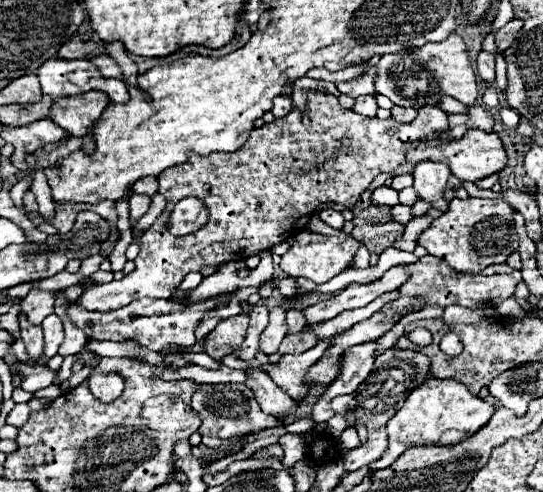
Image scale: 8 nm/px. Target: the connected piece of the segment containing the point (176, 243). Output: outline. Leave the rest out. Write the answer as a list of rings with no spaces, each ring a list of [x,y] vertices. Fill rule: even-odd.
[[[305,93],[305,109],[291,109],[285,117],[255,127],[241,149],[203,157],[191,153],[187,163],[165,169],[157,181],[167,207],[141,235],[135,271],[121,281],[93,285],[93,289],[83,291],[77,303],[89,311],[113,311],[141,297],[171,297],[187,273],[201,271],[207,265],[247,259],[303,231],[321,203],[331,201],[353,209],[361,193],[381,173],[395,177],[411,173],[421,161],[433,161],[445,163],[461,181],[479,181],[507,165],[505,149],[495,131],[469,129],[461,139],[441,141],[449,125],[447,113],[437,107],[425,105],[411,123],[399,123],[395,117],[377,119],[347,111],[329,93]],[[183,197],[201,199],[209,219],[199,231],[173,237],[167,233],[167,221],[173,205]],[[189,245],[199,245],[199,249],[191,249]]]

